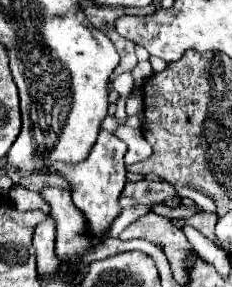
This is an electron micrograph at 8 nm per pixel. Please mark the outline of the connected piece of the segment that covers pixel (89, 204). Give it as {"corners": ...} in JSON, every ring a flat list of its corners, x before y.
{"corners":[[102,129,100,135,98,135,98,141,92,147,86,161,76,163,76,165,54,163,54,167,50,167,50,173,60,173,72,183,74,205,82,211,82,215,86,219,88,235,98,239,98,241,104,241,108,237,108,229,120,213,118,197,120,197,120,193,124,189,124,183,126,183,124,153,126,153,126,143,120,141,114,133,108,133,108,131]]}

